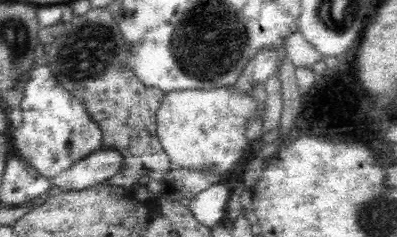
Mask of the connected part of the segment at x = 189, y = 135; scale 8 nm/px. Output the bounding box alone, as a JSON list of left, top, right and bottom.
[157,85,258,174]

